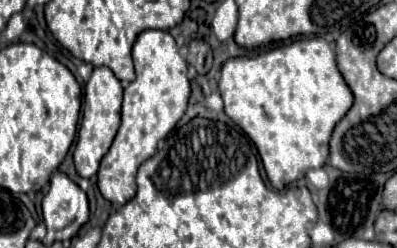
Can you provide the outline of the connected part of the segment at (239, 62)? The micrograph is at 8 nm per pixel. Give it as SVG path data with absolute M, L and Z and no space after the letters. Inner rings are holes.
M321 37L295 39L293 43L263 51L259 57L235 57L225 61L219 91L225 101L225 113L255 143L269 183L277 191L283 191L285 185L301 179L309 169L319 169L327 163L329 137L333 135L337 121L341 121L341 117L349 111L349 105L353 105L353 93L349 93L349 85L345 85L345 79L337 69L335 53Z

